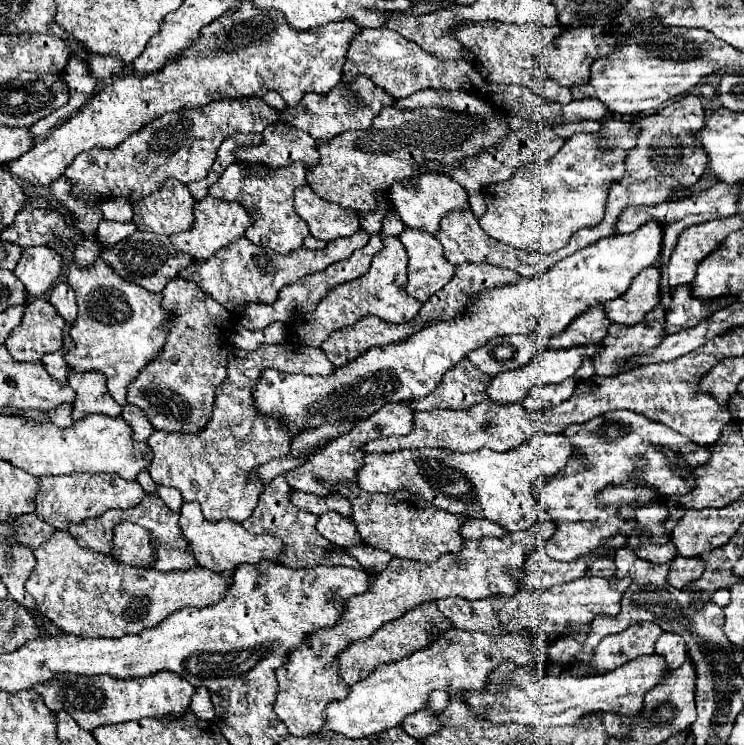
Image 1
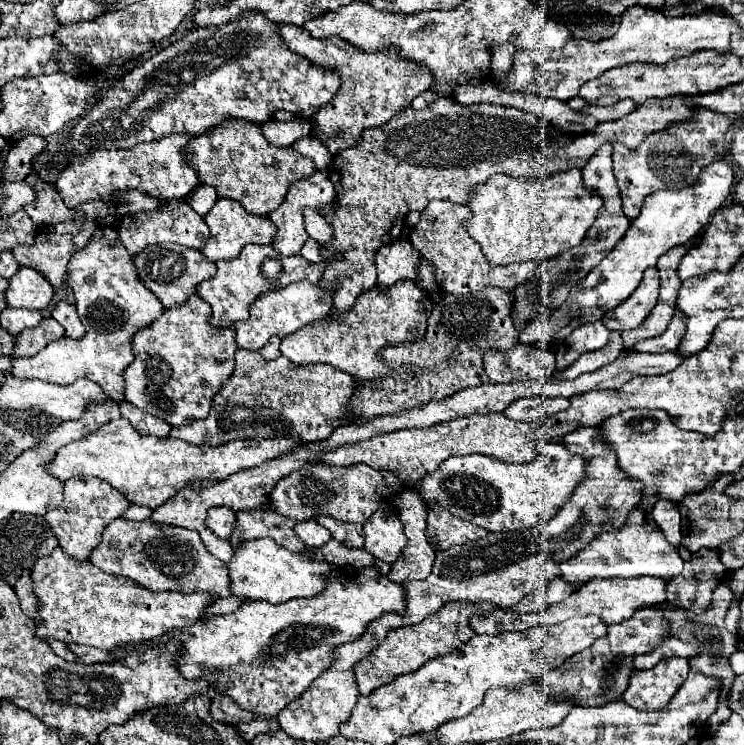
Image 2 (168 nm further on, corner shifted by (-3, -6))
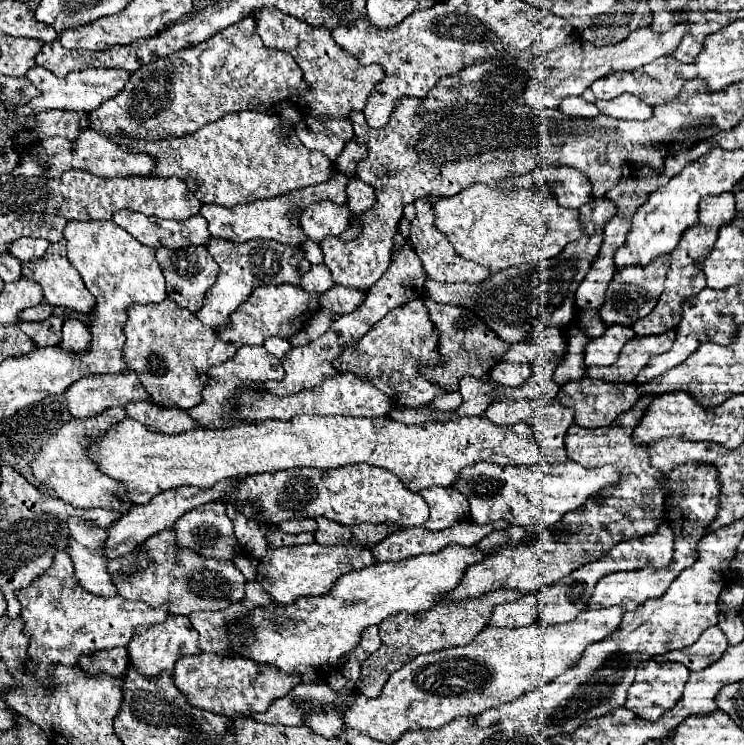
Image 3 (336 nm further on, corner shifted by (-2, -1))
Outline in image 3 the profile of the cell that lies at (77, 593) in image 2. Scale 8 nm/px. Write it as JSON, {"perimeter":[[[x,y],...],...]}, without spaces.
{"perimeter":[[[58,551],[52,565],[26,589],[18,591],[18,599],[22,603],[20,615],[24,619],[24,633],[30,639],[28,655],[38,663],[38,677],[42,685],[52,685],[48,679],[52,663],[78,665],[80,653],[126,647],[130,635],[136,633],[136,627],[166,621],[170,607],[166,603],[160,607],[150,607],[144,601],[128,601],[120,595],[98,597],[90,591],[84,591],[76,581],[74,567],[66,551]]]}

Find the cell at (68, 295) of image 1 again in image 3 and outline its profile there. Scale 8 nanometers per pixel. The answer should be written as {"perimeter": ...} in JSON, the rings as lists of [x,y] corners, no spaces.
{"perimeter":[[[64,317],[60,347],[64,347],[66,351],[76,351],[76,353],[80,353],[80,351],[86,351],[88,345],[90,345],[88,327],[86,327],[80,319]]]}

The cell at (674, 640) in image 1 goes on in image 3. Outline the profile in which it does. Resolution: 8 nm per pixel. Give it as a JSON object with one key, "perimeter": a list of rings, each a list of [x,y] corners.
{"perimeter":[[[642,661],[636,667],[636,679],[628,689],[626,709],[634,711],[638,717],[648,721],[658,721],[670,707],[676,705],[678,697],[682,697],[684,683],[688,681],[688,669],[682,663],[656,663],[656,661]]]}

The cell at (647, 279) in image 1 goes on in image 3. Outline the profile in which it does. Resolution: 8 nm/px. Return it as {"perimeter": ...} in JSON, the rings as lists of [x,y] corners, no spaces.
{"perimeter":[[[666,255],[666,257],[654,259],[650,265],[642,269],[622,269],[622,273],[616,273],[614,281],[608,285],[606,303],[600,309],[602,321],[606,325],[620,323],[620,325],[630,327],[634,321],[646,317],[654,309],[660,293],[664,291],[664,279],[666,279],[668,269],[670,269],[670,257]]]}

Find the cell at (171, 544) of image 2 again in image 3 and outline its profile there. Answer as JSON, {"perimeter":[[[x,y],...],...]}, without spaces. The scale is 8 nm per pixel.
{"perimeter":[[[166,529],[148,537],[142,543],[142,553],[146,553],[148,567],[138,567],[138,557],[134,553],[120,555],[116,559],[108,559],[108,573],[112,583],[118,589],[118,595],[126,599],[142,599],[148,605],[170,603],[170,613],[190,615],[192,611],[220,611],[232,603],[242,601],[244,597],[244,575],[234,567],[232,561],[220,561],[204,557],[188,547],[180,547],[176,543],[176,531]]]}

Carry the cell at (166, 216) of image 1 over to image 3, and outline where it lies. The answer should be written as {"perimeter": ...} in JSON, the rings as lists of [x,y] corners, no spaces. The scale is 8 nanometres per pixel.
{"perimeter":[[[118,211],[114,213],[114,221],[122,229],[126,229],[138,243],[152,249],[206,245],[210,239],[206,219],[200,213],[184,221],[166,221],[158,217],[146,217],[136,211]]]}

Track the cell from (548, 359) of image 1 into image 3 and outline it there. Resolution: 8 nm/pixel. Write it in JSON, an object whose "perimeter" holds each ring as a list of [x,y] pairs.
{"perimeter":[[[610,325],[606,333],[598,339],[592,339],[584,351],[584,365],[614,365],[622,345],[634,337],[634,331],[626,325]]]}

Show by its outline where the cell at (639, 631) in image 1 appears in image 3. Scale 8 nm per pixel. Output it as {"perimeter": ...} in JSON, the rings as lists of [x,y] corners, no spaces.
{"perimeter":[[[710,627],[700,635],[696,643],[692,643],[686,649],[680,649],[680,653],[672,653],[672,659],[670,659],[670,653],[666,653],[664,661],[682,661],[690,671],[700,671],[712,665],[726,651],[726,647],[728,647],[728,641],[724,633],[718,627]]]}

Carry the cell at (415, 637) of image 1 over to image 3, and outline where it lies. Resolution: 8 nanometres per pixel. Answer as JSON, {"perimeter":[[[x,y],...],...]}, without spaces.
{"perimeter":[[[498,589],[494,593],[482,595],[482,597],[474,597],[468,599],[464,603],[438,603],[428,611],[422,611],[418,615],[408,615],[408,613],[398,613],[396,617],[388,617],[386,621],[382,621],[380,627],[380,639],[382,639],[382,647],[372,653],[364,663],[362,663],[362,675],[358,679],[356,689],[360,693],[364,693],[366,697],[378,697],[382,687],[386,685],[388,677],[398,671],[402,665],[410,663],[412,659],[416,659],[418,655],[424,653],[432,653],[432,651],[440,651],[446,647],[462,647],[466,643],[472,643],[474,637],[486,629],[486,625],[490,623],[492,617],[492,609],[498,603],[508,603],[508,601],[516,601],[518,597],[522,597],[524,593],[518,591],[510,591],[510,589]]]}

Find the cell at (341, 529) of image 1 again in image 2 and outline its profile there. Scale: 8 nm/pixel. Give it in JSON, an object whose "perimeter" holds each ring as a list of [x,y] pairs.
{"perimeter":[[[307,520],[307,522],[299,522],[295,526],[295,534],[299,536],[299,540],[307,546],[323,546],[325,542],[331,540],[331,534],[317,524],[315,520]]]}

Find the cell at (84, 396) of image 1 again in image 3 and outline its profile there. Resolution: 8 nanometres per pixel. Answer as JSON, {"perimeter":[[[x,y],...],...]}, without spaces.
{"perimeter":[[[122,407],[104,409],[100,415],[88,417],[88,419],[76,419],[68,421],[58,433],[50,437],[50,441],[34,455],[30,463],[30,475],[44,483],[48,491],[52,491],[58,499],[64,503],[70,503],[78,509],[92,509],[92,507],[104,507],[104,509],[116,509],[126,513],[132,507],[132,501],[126,497],[126,487],[120,481],[114,481],[112,477],[106,477],[98,471],[98,467],[86,457],[86,445],[100,437],[100,433],[106,433],[106,429],[120,419],[124,419],[126,413]]]}

